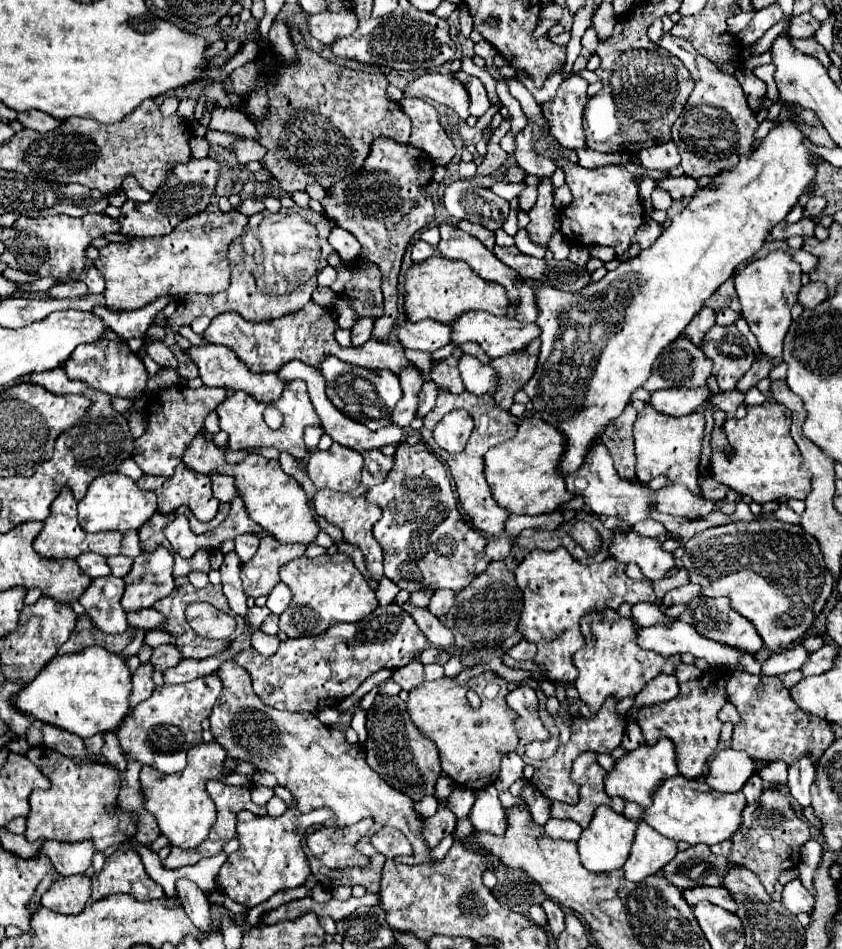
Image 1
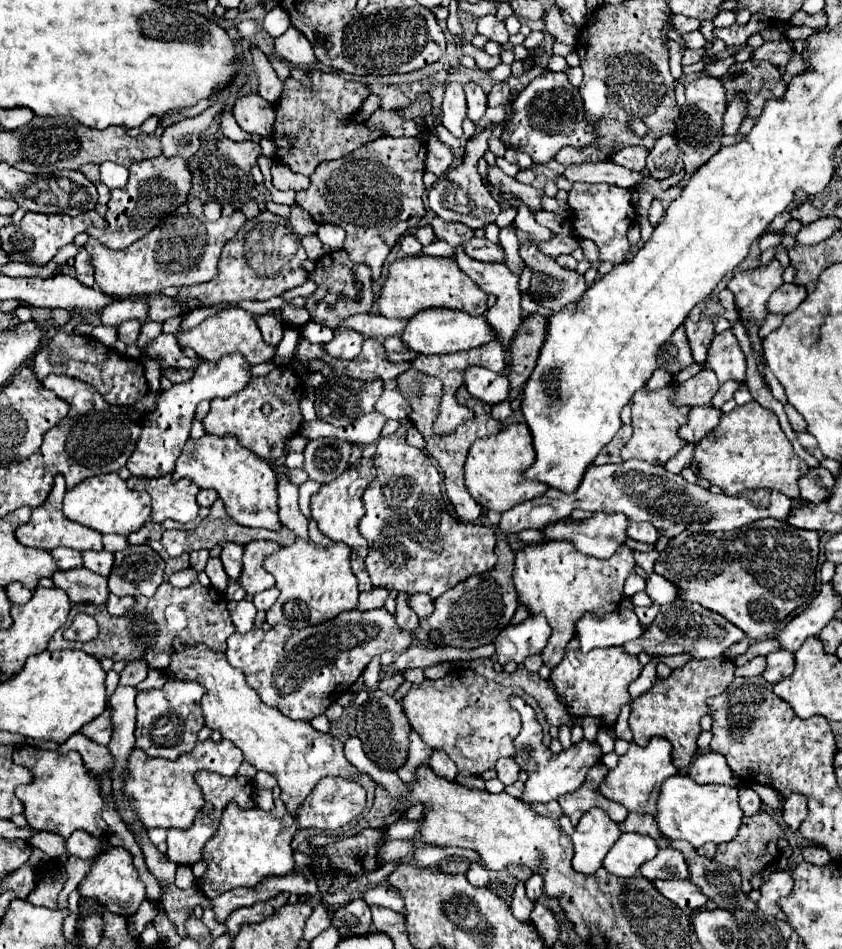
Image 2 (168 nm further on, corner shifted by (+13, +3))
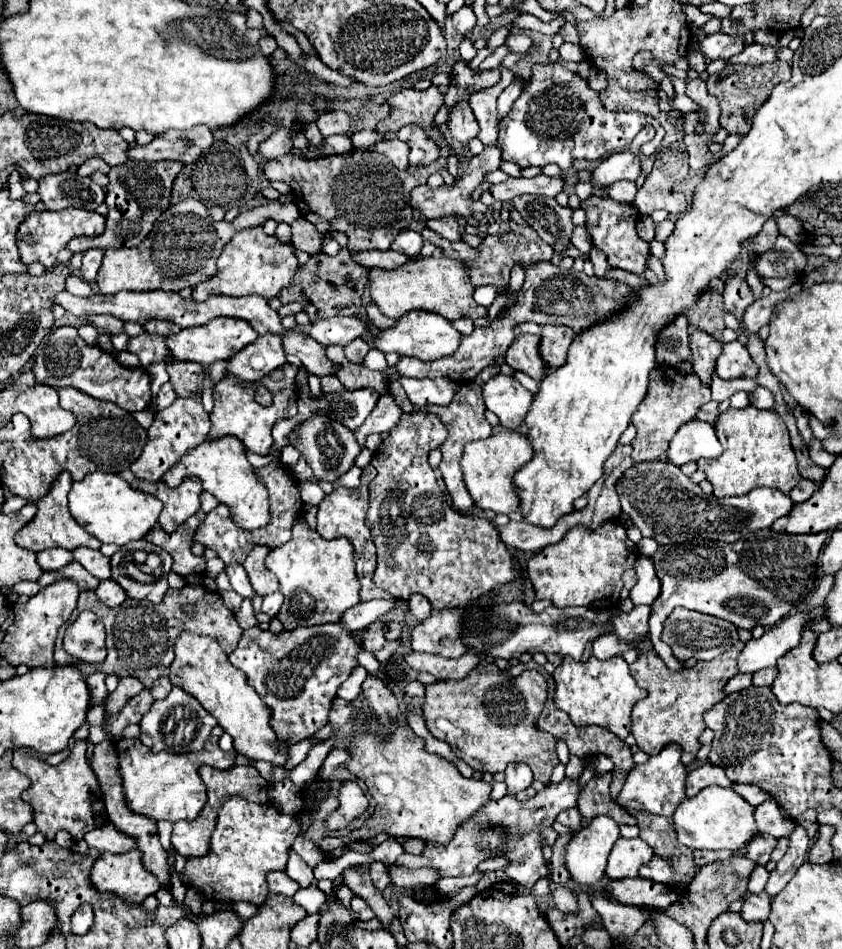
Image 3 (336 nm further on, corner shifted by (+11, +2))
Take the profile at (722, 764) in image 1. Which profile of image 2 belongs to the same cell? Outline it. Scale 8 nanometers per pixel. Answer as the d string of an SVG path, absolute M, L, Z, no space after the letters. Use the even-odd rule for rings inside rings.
M703 752L695 758L695 762L689 766L689 776L697 784L727 784L737 786L739 780L735 780L735 774L731 768L727 768L727 762L717 752Z

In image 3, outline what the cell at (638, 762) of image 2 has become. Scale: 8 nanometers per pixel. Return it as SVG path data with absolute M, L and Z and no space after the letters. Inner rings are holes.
M665 745L665 749L661 749L661 753L649 757L641 765L633 765L633 769L629 771L625 785L617 797L617 803L623 809L637 809L637 811L653 813L653 815L671 817L673 811L677 809L677 805L681 803L681 799L685 797L685 777L687 777L687 769L681 763L681 747Z

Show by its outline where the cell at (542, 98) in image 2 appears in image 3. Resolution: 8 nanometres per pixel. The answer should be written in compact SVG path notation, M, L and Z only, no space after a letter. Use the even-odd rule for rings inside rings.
M547 63L533 67L529 87L519 95L507 119L499 125L497 143L505 161L513 161L519 167L543 167L547 163L555 163L565 173L573 159L599 159L609 151L625 149L645 125L653 125L657 131L655 139L641 147L643 155L651 155L665 135L657 119L645 113L607 111L585 79L561 63Z

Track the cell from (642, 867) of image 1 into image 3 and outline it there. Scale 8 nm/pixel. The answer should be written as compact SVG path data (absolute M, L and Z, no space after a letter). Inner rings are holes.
M619 837L609 855L607 877L609 879L637 877L639 867L645 865L647 861L651 861L651 857L653 857L653 849L643 839Z

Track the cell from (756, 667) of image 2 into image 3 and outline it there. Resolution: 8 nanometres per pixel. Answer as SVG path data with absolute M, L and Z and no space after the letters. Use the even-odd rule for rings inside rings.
M739 673L725 685L725 689L727 689L727 693L733 693L733 691L741 691L741 689L749 687L751 683L753 683L753 675L751 673Z

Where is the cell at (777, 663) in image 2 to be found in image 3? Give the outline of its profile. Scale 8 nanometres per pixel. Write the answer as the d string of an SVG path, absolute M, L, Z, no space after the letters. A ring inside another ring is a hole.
M767 667L767 669L761 669L753 675L753 685L767 685L771 687L771 683L775 681L777 677L777 667Z

